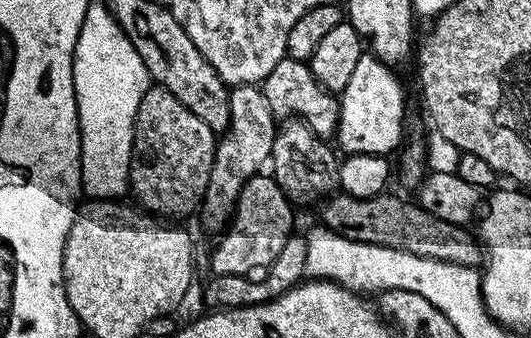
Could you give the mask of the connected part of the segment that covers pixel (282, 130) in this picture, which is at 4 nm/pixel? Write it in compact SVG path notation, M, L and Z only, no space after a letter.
M289 119L278 128L273 144L271 176L294 206L309 205L317 200L320 202L338 192L341 161L335 149L333 154L332 148L334 146L326 138L315 135L315 131L311 131L309 124L303 120Z

